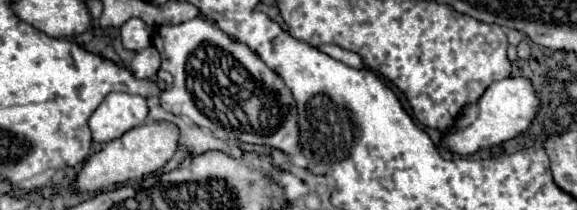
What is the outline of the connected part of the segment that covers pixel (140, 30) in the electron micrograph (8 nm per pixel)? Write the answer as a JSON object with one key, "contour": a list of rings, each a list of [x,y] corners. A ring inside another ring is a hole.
{"contour":[[[132,18],[120,28],[120,38],[122,38],[122,46],[126,50],[140,52],[152,44],[152,28],[148,24],[144,24],[142,20]]]}

